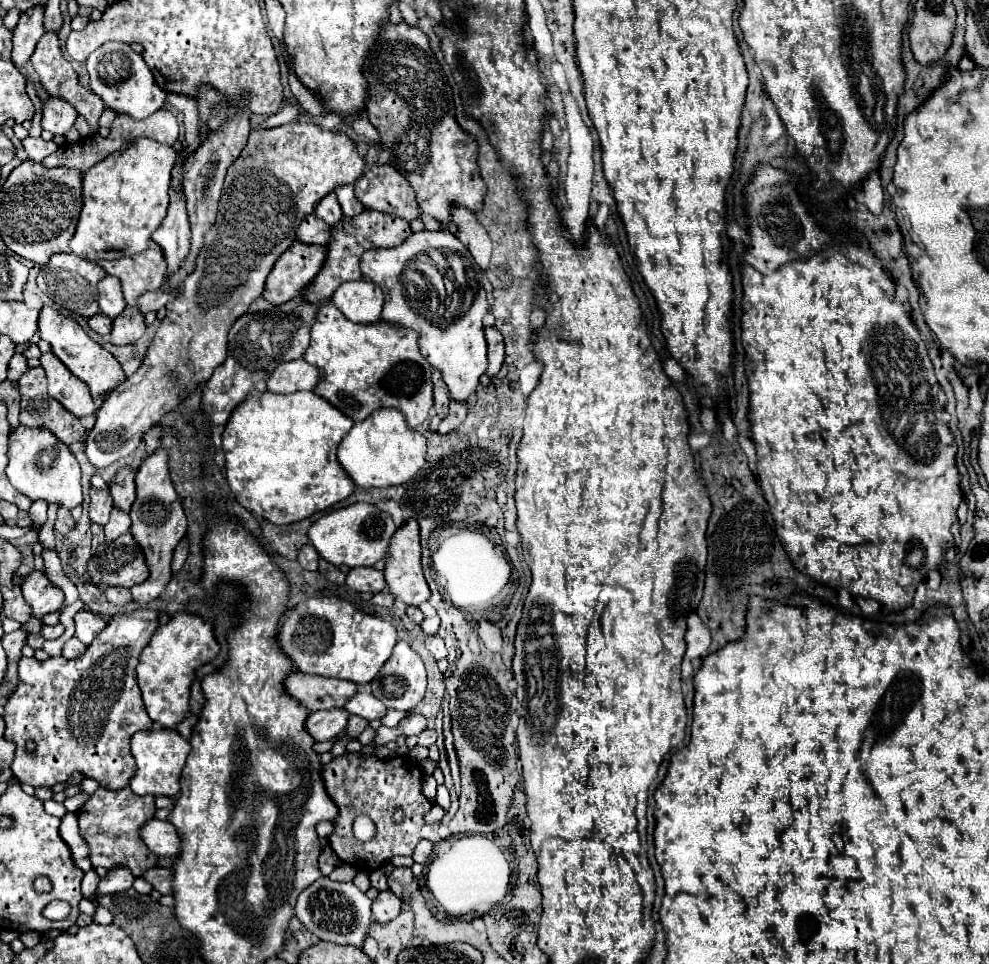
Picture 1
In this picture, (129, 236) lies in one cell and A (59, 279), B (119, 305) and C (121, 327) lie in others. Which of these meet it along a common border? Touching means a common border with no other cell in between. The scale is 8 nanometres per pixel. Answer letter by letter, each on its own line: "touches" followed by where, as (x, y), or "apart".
A: touches (83, 257)
B: apart
C: apart

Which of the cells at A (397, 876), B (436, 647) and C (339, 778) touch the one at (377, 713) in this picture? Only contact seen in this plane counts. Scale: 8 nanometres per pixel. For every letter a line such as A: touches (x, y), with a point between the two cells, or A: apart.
A: apart
B: apart
C: apart

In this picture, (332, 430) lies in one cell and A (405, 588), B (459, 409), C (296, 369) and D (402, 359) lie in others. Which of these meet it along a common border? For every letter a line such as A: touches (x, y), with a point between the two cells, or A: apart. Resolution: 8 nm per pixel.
A: apart
B: apart
C: touches (288, 392)
D: touches (333, 406)

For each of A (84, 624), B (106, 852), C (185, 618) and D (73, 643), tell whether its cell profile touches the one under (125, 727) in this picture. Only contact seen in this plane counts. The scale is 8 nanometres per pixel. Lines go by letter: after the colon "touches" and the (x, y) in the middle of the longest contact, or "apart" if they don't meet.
A: touches (99, 633)
B: touches (113, 789)
C: touches (138, 684)
D: touches (74, 657)

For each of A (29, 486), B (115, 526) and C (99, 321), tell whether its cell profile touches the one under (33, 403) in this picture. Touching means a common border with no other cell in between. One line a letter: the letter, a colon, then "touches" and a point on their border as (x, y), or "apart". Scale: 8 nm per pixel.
A: touches (48, 429)
B: apart
C: apart

